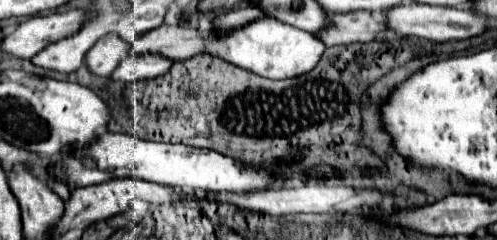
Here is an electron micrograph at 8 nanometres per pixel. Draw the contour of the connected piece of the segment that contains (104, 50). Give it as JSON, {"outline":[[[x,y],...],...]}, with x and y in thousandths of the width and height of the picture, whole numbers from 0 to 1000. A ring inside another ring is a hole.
{"outline":[[[209,150],[197,167],[173,225],[173,283],[193,317],[221,317],[221,300],[237,275],[237,250],[254,242],[254,167],[237,167],[237,150]]]}

